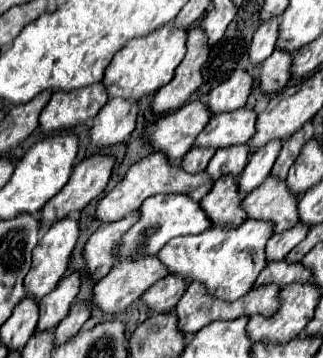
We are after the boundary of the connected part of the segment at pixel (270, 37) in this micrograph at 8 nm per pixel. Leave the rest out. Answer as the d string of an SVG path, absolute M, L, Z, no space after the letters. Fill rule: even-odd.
M269 18L265 20L259 30L253 36L253 42L249 46L249 56L253 64L261 64L265 58L269 58L275 50L277 34L279 34L279 18Z

